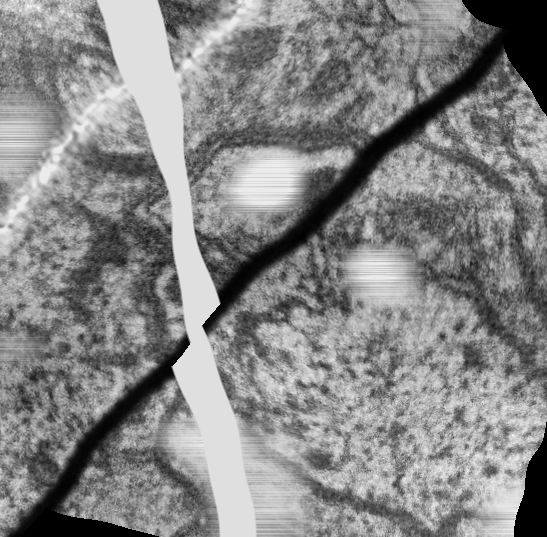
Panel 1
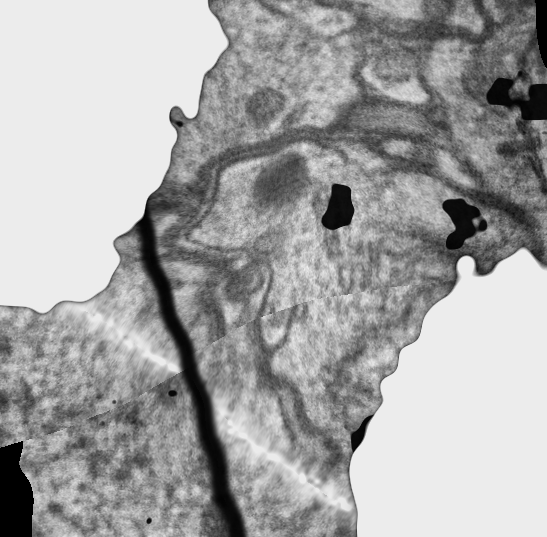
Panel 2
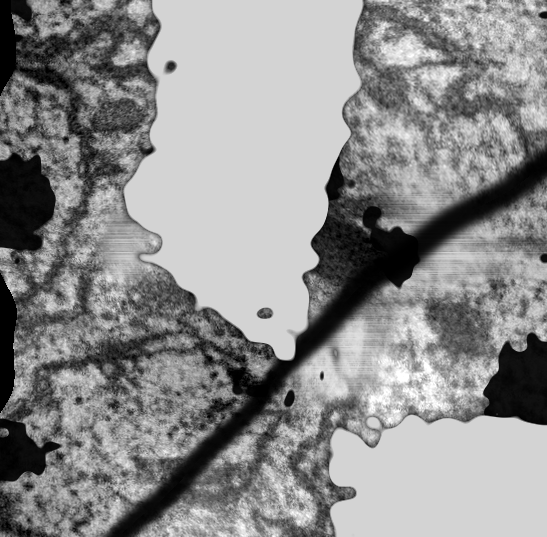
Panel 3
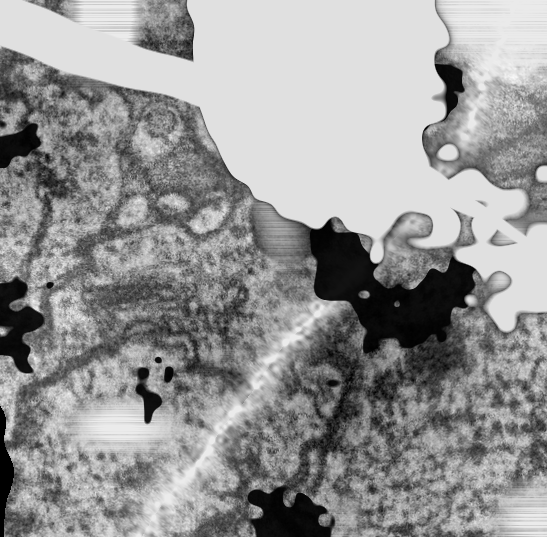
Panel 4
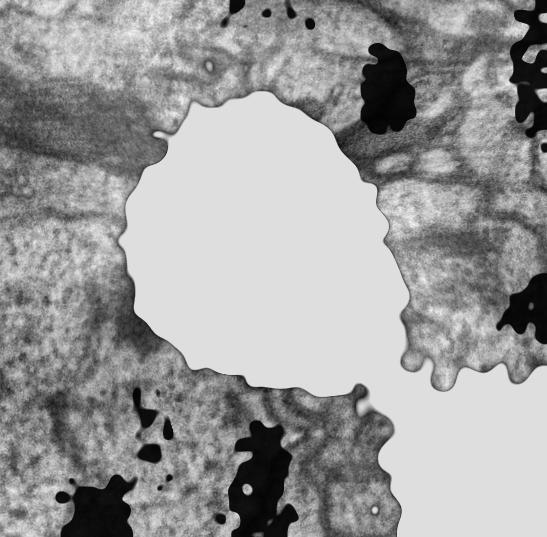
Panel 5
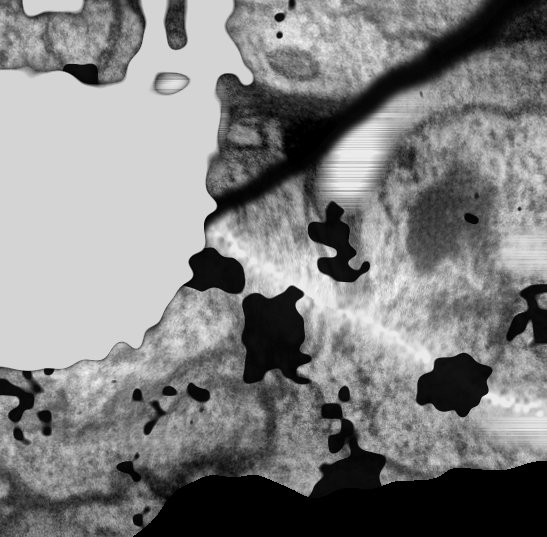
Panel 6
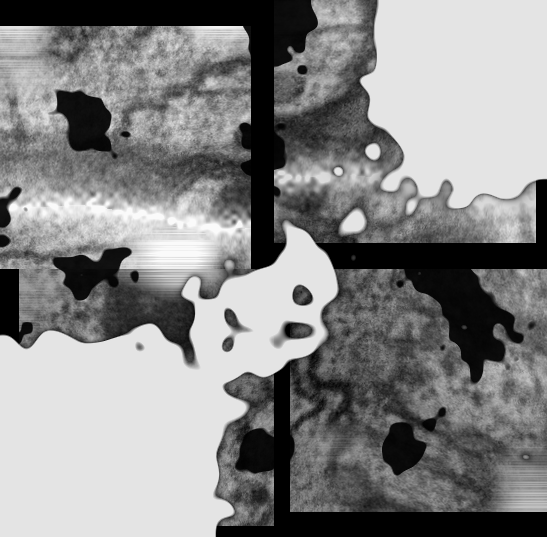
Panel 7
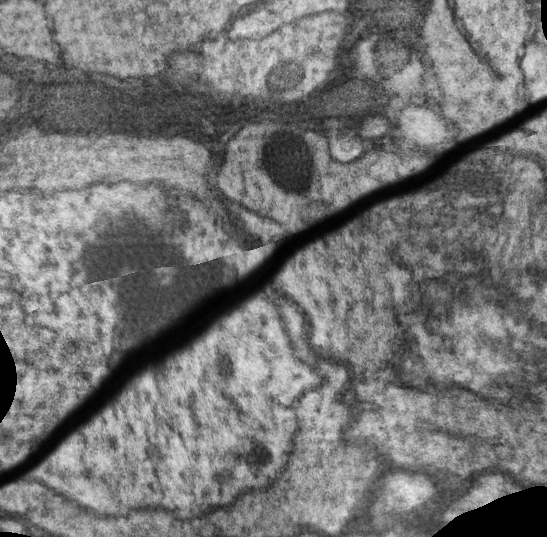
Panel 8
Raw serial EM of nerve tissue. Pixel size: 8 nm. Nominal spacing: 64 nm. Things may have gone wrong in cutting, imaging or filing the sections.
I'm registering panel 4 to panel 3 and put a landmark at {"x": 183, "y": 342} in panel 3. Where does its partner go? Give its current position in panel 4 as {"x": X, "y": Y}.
{"x": 140, "y": 325}

